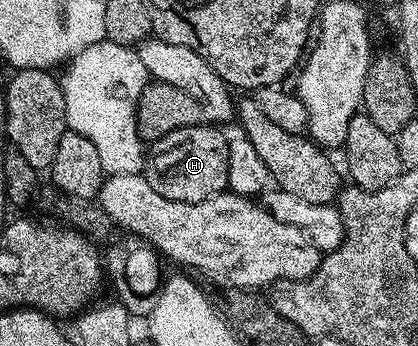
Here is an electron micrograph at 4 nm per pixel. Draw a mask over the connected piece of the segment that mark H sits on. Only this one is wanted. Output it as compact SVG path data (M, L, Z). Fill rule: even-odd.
M208 122L198 126L182 126L151 141L142 174L150 182L150 186L154 186L158 194L162 194L162 198L193 204L227 189L228 137L216 128L219 127Z

